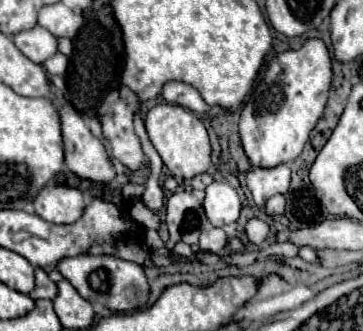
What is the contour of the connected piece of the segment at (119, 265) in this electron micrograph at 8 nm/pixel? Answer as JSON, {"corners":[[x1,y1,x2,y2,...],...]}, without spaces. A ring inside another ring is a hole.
{"corners":[[78,255,78,257,64,257,56,267,72,285,74,289,90,303,100,303,110,311,128,313,142,305,146,305,150,287,144,275,144,269,132,261,124,261,114,255]]}

